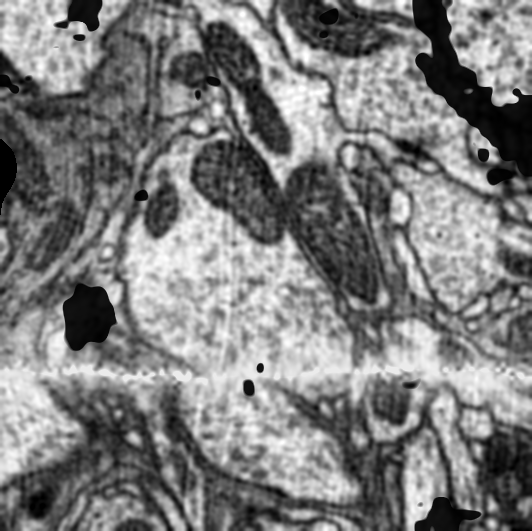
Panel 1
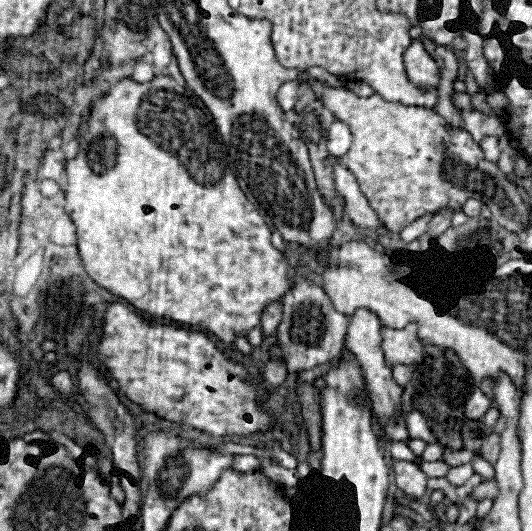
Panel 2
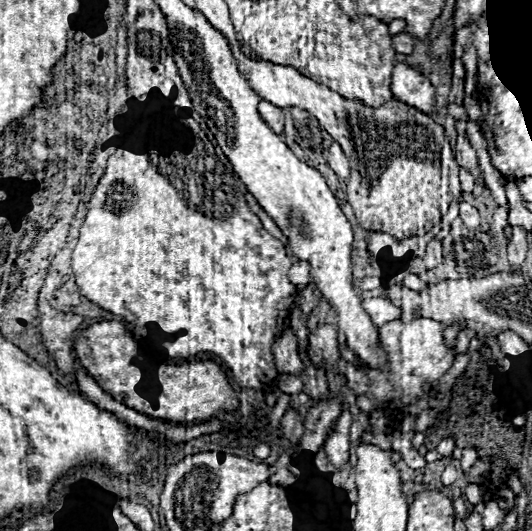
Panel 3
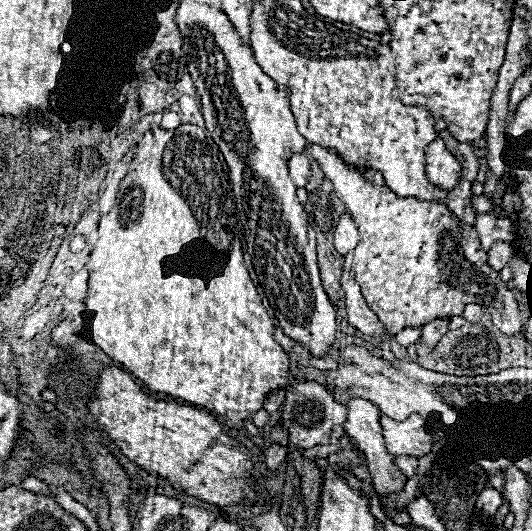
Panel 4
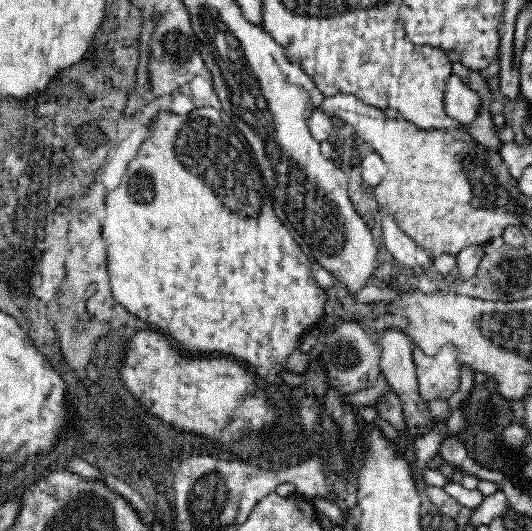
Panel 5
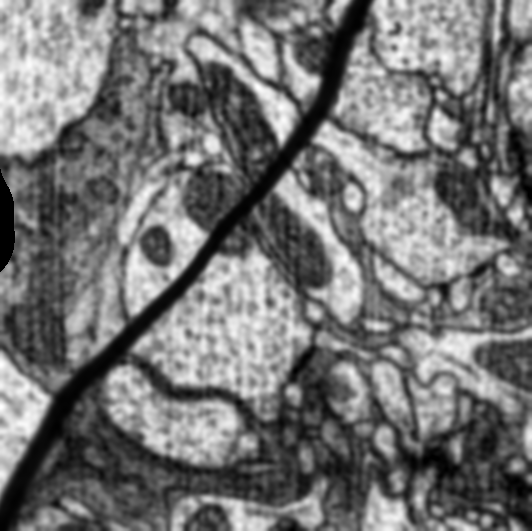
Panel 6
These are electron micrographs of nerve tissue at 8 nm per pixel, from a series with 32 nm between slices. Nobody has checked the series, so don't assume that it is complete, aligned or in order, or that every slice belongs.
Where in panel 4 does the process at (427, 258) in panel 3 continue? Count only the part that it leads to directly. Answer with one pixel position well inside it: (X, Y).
(432, 333)

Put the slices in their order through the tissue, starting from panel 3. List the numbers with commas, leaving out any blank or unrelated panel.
3, 6, 5, 4, 2, 1

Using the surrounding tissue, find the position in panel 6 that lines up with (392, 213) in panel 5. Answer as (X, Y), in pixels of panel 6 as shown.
(377, 242)

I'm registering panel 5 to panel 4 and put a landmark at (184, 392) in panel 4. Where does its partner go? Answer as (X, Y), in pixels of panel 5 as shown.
(215, 341)

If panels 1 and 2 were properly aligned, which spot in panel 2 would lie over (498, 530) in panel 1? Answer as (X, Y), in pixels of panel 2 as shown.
(423, 450)

